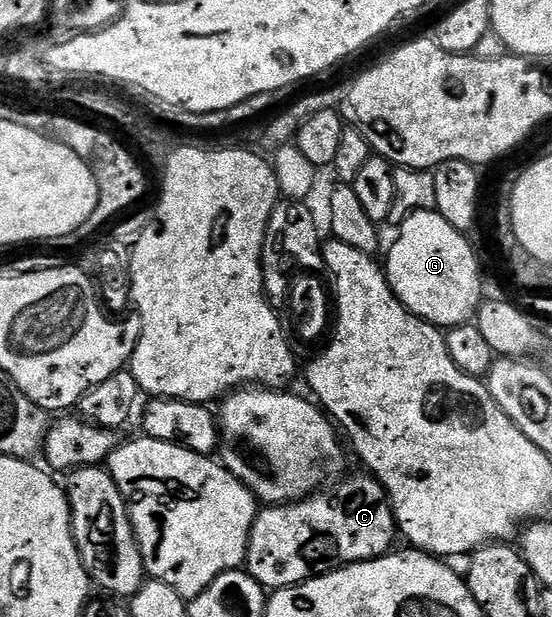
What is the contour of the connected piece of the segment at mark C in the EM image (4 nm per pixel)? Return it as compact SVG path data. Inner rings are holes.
M363 473L353 478L345 477L301 502L272 504L257 513L248 541L246 570L258 585L273 591L283 590L285 586L297 586L318 574L339 570L345 564L382 558L393 549L392 541L398 538L398 527L396 517L392 514L392 504L384 493L384 485L371 473Z

